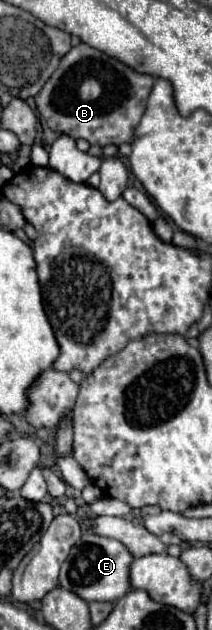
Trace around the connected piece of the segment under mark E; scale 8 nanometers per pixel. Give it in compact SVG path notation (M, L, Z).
M85 531L61 565L59 587L73 591L85 601L117 601L129 591L129 565L133 555L123 543Z

